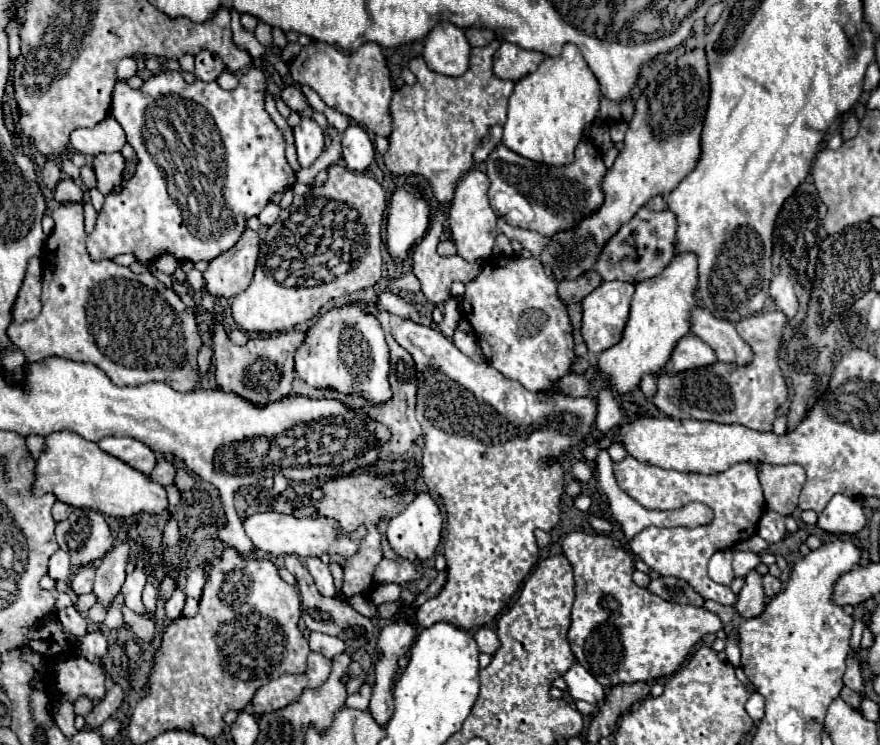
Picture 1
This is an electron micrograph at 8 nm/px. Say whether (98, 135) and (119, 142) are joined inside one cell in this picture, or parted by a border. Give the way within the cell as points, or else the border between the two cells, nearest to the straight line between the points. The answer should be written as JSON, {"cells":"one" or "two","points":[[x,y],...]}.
{"cells":"one","points":[[108,137]]}

